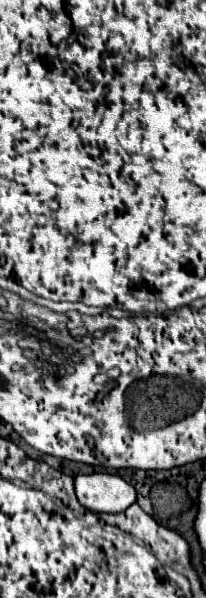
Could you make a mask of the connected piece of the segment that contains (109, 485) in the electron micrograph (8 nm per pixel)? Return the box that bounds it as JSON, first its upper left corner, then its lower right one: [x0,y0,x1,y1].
[75,473,135,513]

